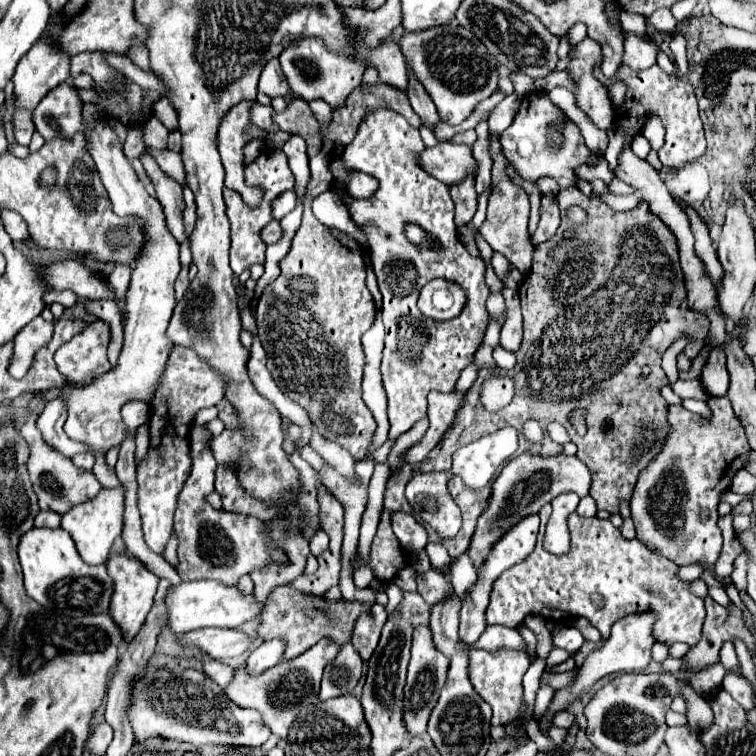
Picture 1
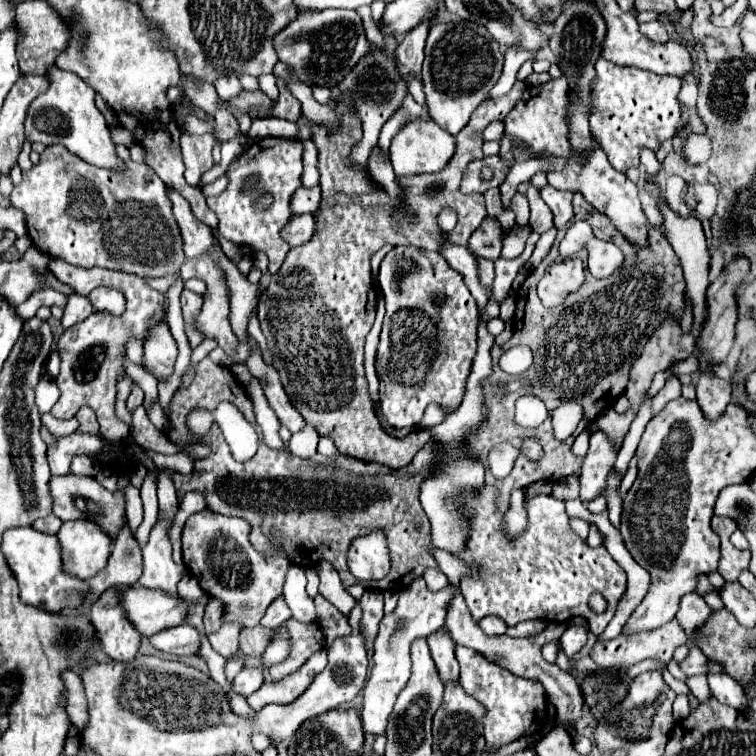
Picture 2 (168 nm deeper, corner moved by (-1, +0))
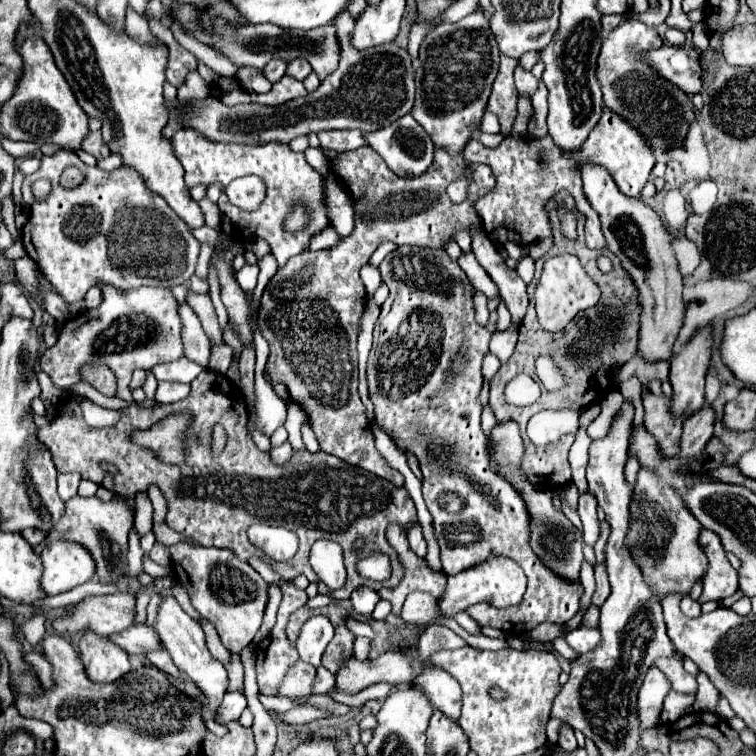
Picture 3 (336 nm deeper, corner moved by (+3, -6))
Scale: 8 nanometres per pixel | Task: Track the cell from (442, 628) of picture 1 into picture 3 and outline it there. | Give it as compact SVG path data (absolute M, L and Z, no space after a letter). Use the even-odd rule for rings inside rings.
M428 668L418 678L418 684L424 688L428 700L436 710L458 722L462 710L462 690L460 684L448 672Z

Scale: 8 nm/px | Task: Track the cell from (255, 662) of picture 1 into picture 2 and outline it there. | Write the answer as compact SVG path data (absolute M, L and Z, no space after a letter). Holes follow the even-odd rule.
M244 666L242 672L234 678L234 690L242 696L256 692L264 682L264 668L262 666Z

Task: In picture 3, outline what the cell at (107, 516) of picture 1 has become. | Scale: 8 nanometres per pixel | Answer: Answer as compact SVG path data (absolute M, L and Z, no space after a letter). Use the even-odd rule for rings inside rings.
M50 542L40 554L40 560L44 566L40 588L48 596L62 594L74 586L84 584L96 572L96 564L88 550L74 542Z

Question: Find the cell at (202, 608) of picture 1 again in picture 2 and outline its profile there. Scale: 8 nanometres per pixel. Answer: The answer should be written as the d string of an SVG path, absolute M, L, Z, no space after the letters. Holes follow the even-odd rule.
M134 584L122 592L122 604L128 614L128 620L144 636L158 634L160 630L166 630L168 626L180 626L180 622L186 622L186 618L188 618L188 600L186 598L174 596L174 594L164 594L164 590L156 590L156 588L144 588L140 584Z

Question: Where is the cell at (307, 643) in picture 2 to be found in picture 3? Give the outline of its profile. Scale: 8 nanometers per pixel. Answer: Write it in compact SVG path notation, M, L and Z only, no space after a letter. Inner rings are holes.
M296 662L296 666L288 672L284 684L280 686L280 696L288 696L298 704L298 700L312 696L316 678L316 668L306 662Z

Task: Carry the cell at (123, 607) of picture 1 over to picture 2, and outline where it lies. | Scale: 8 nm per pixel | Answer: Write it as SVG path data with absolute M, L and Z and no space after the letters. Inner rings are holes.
M108 588L92 604L90 620L98 632L102 650L118 662L130 662L140 648L140 632L128 622L118 596L120 590Z

